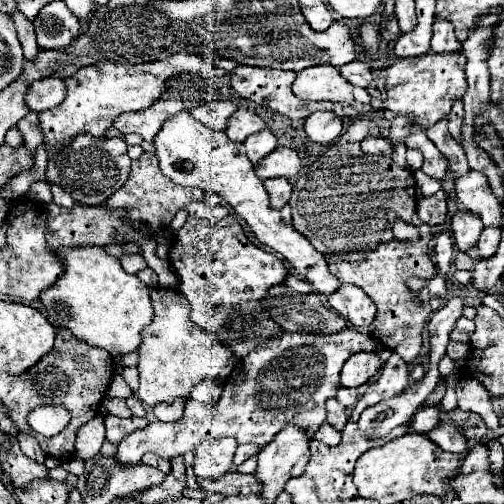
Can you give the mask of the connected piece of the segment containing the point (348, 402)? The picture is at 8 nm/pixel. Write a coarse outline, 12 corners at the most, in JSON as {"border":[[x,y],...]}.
{"border":[[338,388],[336,400],[342,406],[354,406],[358,400],[356,388]]}

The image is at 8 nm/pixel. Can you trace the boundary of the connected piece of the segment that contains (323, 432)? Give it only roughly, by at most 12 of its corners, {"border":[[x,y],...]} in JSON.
{"border":[[328,422],[318,428],[314,438],[326,446],[340,442],[340,432]]}

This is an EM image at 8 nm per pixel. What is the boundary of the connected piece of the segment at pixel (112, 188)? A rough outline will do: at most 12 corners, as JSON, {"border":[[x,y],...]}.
{"border":[[80,134],[46,182],[102,206],[130,174],[122,138]]}

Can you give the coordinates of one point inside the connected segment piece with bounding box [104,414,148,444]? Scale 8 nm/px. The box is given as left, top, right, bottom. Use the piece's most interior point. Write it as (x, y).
(116, 428)

